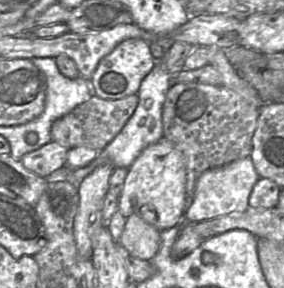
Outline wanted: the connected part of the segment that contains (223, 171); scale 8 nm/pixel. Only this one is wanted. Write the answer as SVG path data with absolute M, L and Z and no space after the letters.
M250 157L203 172L196 181L194 199L184 218L188 222L201 222L245 212L249 208L251 191L259 178Z

